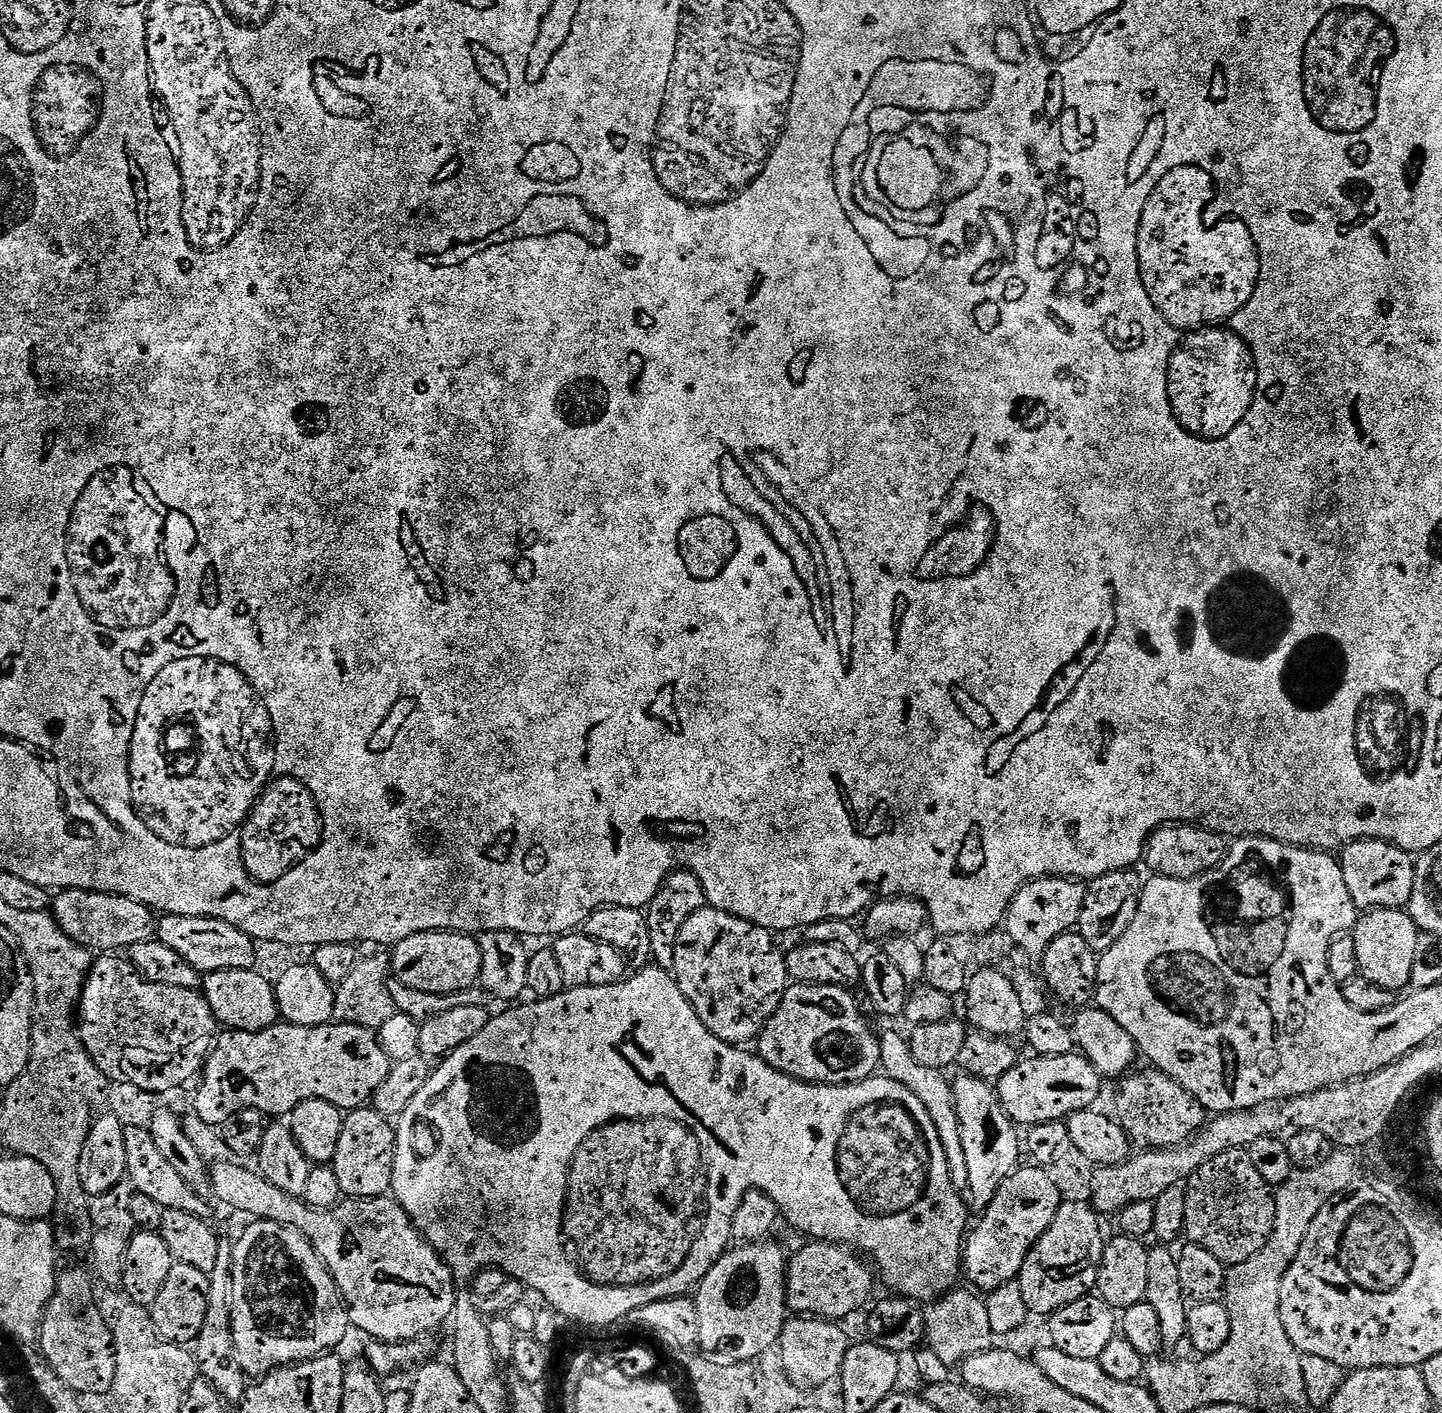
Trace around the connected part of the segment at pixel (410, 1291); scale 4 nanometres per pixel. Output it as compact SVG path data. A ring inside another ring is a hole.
M224 1160L216 1164L214 1162L210 1169L213 1197L216 1200L219 1199L224 1205L252 1216L250 1218L276 1221L280 1225L298 1229L307 1237L338 1285L353 1329L361 1328L366 1335L373 1336L370 1337L373 1341L398 1344L419 1341L428 1336L427 1332L442 1327L444 1323L447 1325L452 1320L458 1293L454 1274L441 1255L414 1228L405 1209L393 1197L351 1197L343 1199L337 1205L321 1208L311 1206L301 1197L286 1194L255 1169L250 1170ZM392 1220L400 1220L400 1245L390 1236L396 1230L396 1224Z

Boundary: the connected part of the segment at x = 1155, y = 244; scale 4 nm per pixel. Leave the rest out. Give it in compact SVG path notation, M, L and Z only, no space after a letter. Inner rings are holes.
M1198 166L1170 170L1154 186L1138 226L1140 277L1148 299L1154 302L1156 312L1169 329L1181 328L1184 334L1223 325L1252 300L1260 277L1260 255L1256 253L1256 243L1248 227L1235 218L1221 219L1213 228L1204 225L1204 207L1207 204L1209 207L1213 196L1212 175L1206 170Z

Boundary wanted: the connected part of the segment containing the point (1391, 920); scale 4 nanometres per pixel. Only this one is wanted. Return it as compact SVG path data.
M1374 908L1357 919L1350 935L1357 951L1359 975L1372 984L1396 992L1410 985L1410 970L1414 970L1414 954L1422 944L1422 933L1407 911L1399 908Z

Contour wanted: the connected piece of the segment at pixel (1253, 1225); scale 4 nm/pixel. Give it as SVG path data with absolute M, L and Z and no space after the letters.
M1224 1151L1204 1163L1186 1184L1184 1236L1224 1267L1241 1265L1265 1248L1273 1233L1276 1200L1249 1151Z

